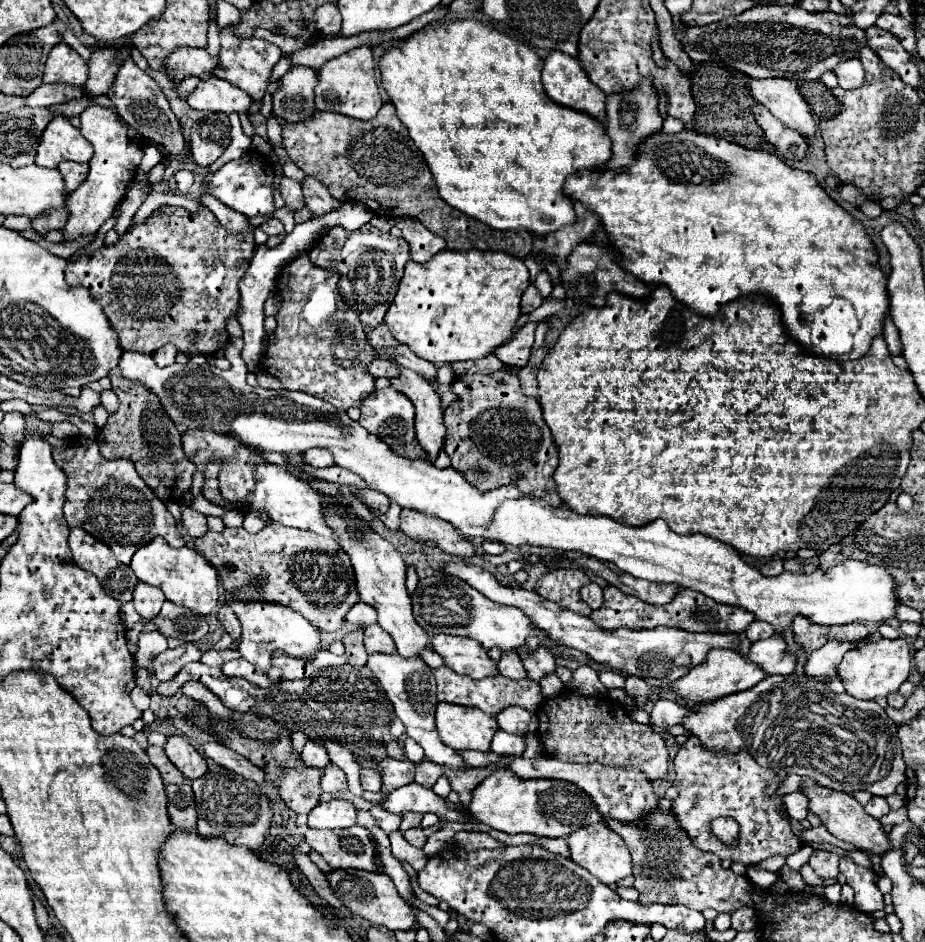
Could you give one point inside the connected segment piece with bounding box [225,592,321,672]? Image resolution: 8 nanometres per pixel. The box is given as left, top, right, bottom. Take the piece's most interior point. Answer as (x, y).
(267, 628)

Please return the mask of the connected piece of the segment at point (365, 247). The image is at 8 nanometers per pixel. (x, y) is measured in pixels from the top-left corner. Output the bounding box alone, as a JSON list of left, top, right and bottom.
[309,224,409,328]

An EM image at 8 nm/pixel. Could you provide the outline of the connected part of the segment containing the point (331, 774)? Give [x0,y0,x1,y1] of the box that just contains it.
[321,764,347,794]

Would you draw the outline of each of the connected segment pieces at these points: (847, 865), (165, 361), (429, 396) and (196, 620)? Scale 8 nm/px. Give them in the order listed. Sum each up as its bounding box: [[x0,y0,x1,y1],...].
[[841,858,883,912],[153,344,177,366],[393,366,447,462],[155,602,209,642]]

